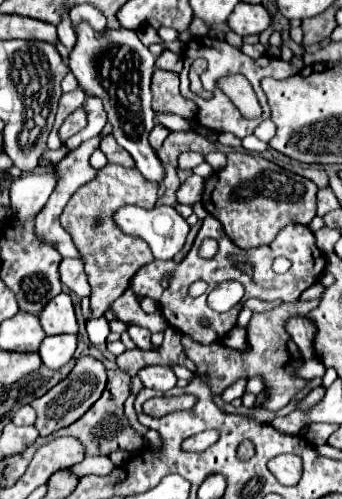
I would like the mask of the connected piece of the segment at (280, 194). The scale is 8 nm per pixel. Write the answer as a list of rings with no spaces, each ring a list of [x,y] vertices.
[[[230,152],[228,164],[212,172],[204,182],[202,206],[208,214],[222,222],[224,234],[238,248],[268,246],[278,230],[288,224],[310,224],[316,216],[316,184],[280,168],[278,164],[248,152]]]

